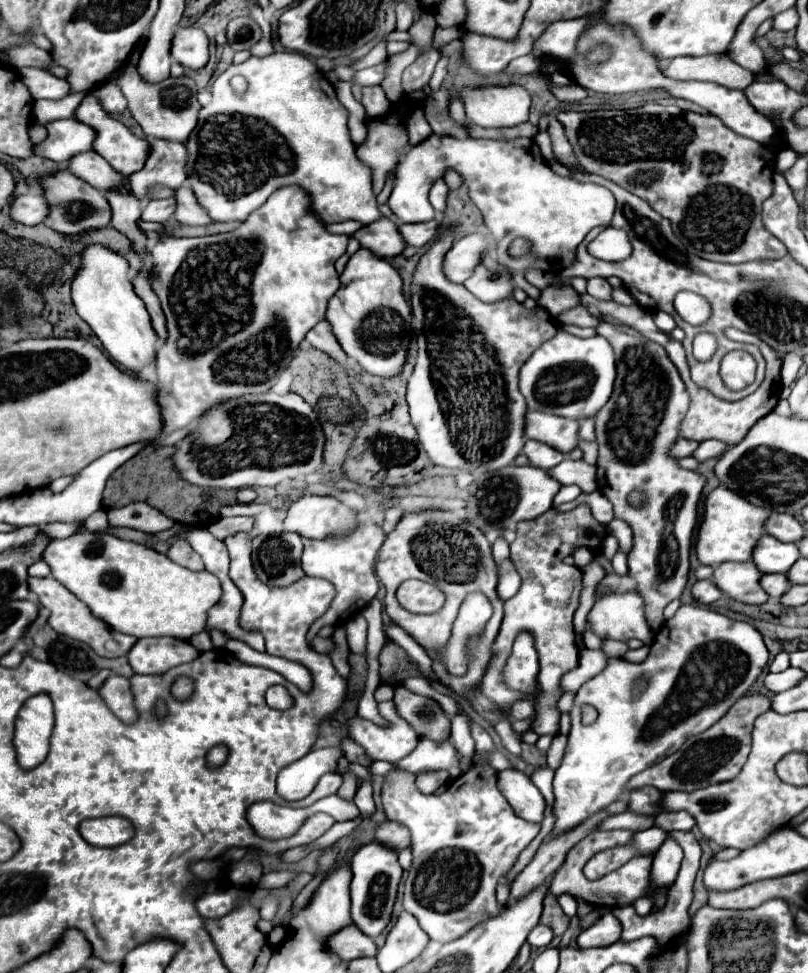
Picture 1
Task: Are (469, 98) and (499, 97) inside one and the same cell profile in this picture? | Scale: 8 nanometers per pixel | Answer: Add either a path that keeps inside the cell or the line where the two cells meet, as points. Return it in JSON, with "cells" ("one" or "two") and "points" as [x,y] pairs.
{"cells":"one","points":[[481,105]]}

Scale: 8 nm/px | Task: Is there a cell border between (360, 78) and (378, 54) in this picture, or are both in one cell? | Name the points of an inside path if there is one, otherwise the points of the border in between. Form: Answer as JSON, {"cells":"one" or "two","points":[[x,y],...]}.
{"cells":"two","points":[[356,71],[365,68],[370,68],[373,66],[378,66],[379,64],[386,62]]}

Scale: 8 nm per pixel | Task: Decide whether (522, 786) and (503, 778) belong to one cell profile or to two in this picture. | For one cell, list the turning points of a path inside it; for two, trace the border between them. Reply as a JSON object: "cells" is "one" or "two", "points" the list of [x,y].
{"cells":"one","points":[[512,786]]}

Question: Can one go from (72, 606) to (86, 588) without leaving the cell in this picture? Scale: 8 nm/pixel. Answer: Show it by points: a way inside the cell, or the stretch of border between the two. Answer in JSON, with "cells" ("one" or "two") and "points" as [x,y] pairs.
{"cells":"two","points":[[51,575],[63,584],[67,590],[75,594],[79,600],[82,600],[97,618],[104,620],[116,631],[130,634],[138,639]]}

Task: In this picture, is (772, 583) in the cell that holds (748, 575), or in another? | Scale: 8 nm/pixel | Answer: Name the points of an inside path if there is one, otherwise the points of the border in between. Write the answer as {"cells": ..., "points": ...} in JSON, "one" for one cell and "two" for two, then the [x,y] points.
{"cells":"two","points":[[762,574],[760,579],[760,585],[761,588],[763,588],[763,590],[770,596],[770,599]]}

